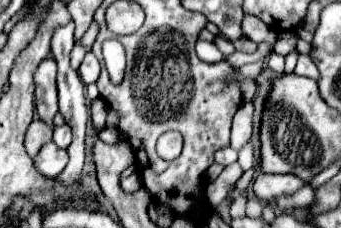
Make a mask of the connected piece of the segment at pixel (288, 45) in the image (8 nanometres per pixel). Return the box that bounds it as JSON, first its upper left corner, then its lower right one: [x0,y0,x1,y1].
[273,31,299,56]

